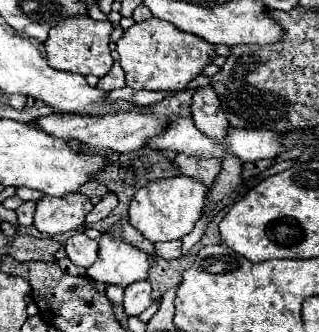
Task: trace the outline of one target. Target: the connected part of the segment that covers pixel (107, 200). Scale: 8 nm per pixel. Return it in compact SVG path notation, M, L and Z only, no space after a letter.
M108 192L102 196L102 200L94 206L94 210L86 216L86 222L92 224L92 222L98 222L98 220L104 220L118 204L118 196L114 192Z

